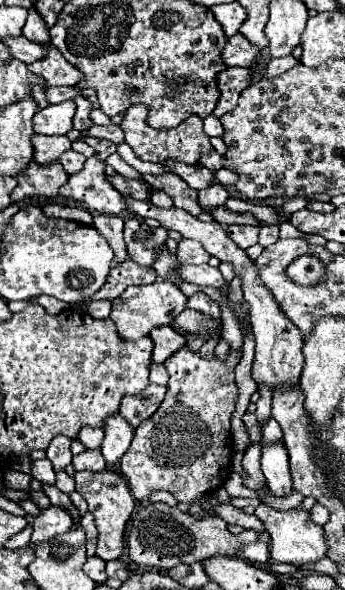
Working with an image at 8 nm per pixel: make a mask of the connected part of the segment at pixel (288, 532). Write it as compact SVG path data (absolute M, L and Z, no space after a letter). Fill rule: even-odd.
M260 502L260 506L254 512L264 528L270 534L272 546L270 546L270 558L274 562L288 562L294 566L302 566L308 562L316 562L320 558L326 556L326 544L324 544L324 530L320 526L316 526L314 522L310 522L310 510L302 510L302 508L292 508L292 510L274 510L272 506Z

